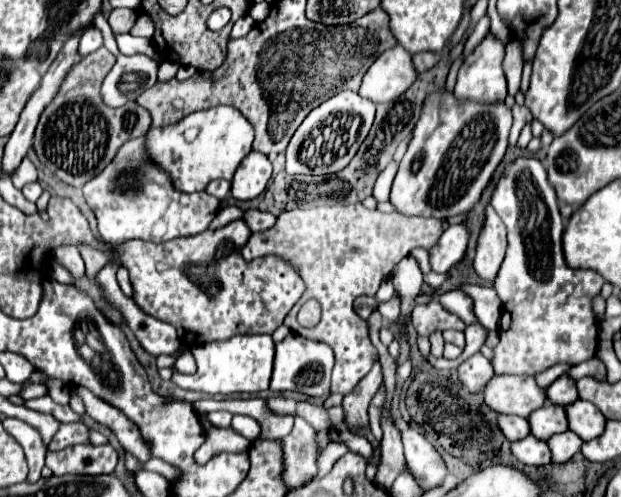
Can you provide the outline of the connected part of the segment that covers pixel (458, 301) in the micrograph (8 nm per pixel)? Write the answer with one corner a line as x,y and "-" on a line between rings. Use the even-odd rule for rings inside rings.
450,290
450,292
440,296
440,304
448,312
456,314
462,322
466,322
466,326
478,324
478,318
474,316
474,302
472,302
472,298
468,294
464,294
460,290

